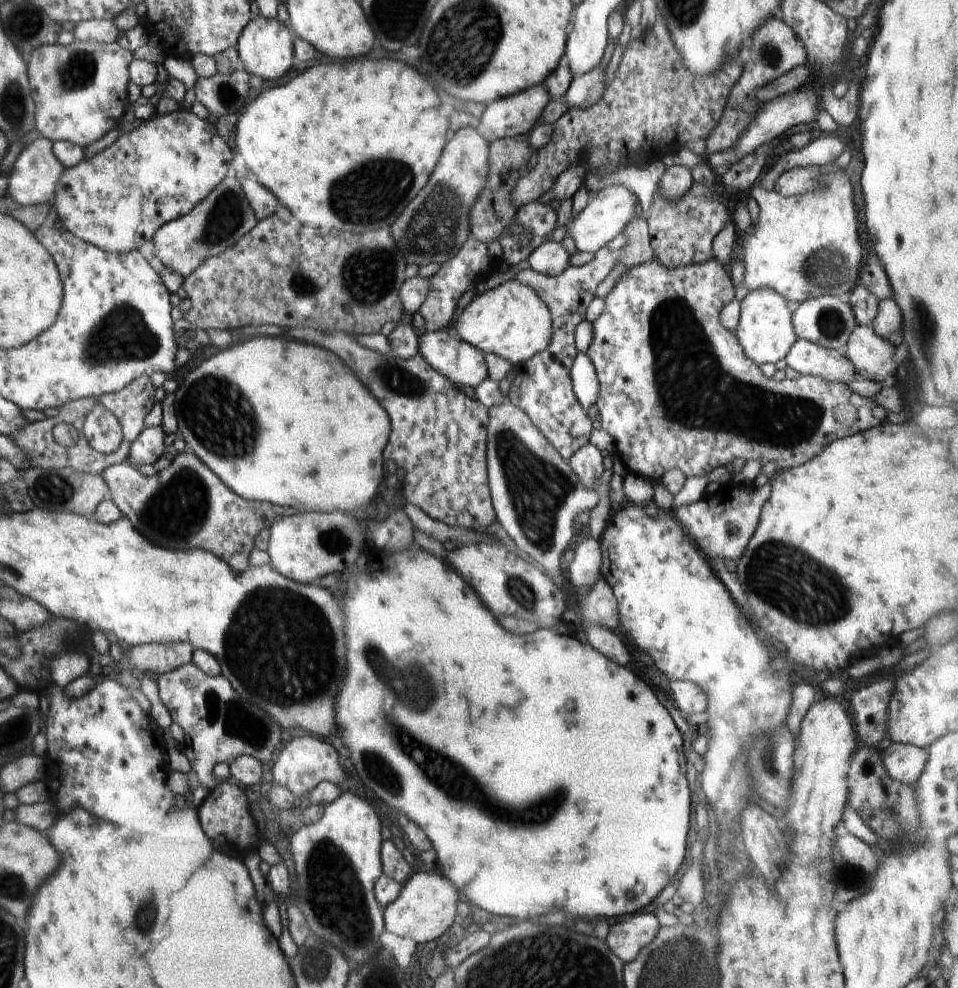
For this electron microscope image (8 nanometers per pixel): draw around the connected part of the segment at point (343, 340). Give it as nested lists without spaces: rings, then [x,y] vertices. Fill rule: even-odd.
[[[287,328],[283,337],[306,340],[338,356],[356,374],[358,380],[368,388],[372,396],[382,404],[391,420],[391,431],[383,450],[383,460],[392,460],[398,469],[404,471],[404,486],[399,490],[406,504],[414,504],[426,512],[432,520],[448,526],[462,526],[468,530],[480,530],[490,524],[497,524],[497,516],[492,504],[487,477],[487,426],[489,409],[478,398],[469,398],[459,388],[454,387],[445,376],[434,370],[426,360],[412,358],[402,360],[394,355],[383,355],[368,350],[356,342],[354,336],[341,330],[324,331],[314,328]]]

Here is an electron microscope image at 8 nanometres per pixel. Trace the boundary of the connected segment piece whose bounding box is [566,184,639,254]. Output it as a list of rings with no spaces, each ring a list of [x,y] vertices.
[[[622,184],[606,186],[591,195],[586,207],[570,219],[567,223],[567,232],[570,233],[579,252],[592,252],[595,254],[600,248],[606,246],[610,240],[616,238],[626,228],[626,224],[639,213],[638,198],[632,190],[624,188]]]

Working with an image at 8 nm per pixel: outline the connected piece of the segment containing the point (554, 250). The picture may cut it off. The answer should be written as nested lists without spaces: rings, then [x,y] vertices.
[[[544,241],[532,251],[527,258],[530,268],[546,274],[558,274],[566,270],[570,264],[570,252],[561,243]]]

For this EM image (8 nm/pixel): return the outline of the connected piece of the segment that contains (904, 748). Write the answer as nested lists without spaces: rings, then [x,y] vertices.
[[[890,744],[882,752],[882,764],[888,776],[902,784],[915,785],[928,762],[927,750],[910,744]]]

